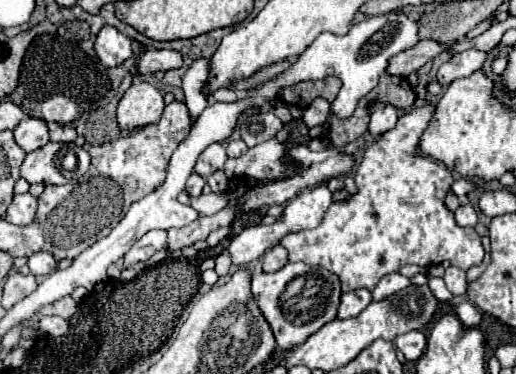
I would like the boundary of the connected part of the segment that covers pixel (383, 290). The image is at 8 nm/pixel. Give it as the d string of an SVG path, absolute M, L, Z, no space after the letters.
M390 273L390 275L386 275L386 277L380 279L380 283L376 285L376 289L372 291L372 299L374 301L382 301L382 299L386 299L386 297L390 297L390 295L406 289L408 285L410 285L410 279L406 279L400 273Z

